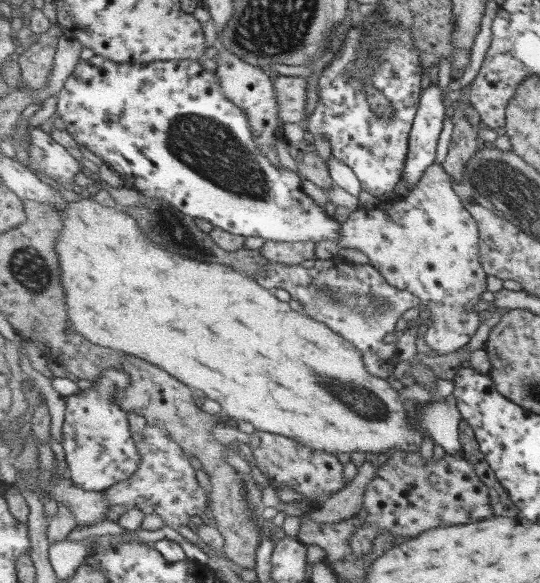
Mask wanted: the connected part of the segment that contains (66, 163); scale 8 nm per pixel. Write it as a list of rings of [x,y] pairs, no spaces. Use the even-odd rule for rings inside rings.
[[[40,125],[30,128],[32,144],[28,148],[29,162],[26,163],[30,169],[38,169],[44,175],[51,177],[64,188],[71,188],[74,177],[78,171],[82,171],[81,165],[68,153],[66,147],[56,143],[50,134]]]

